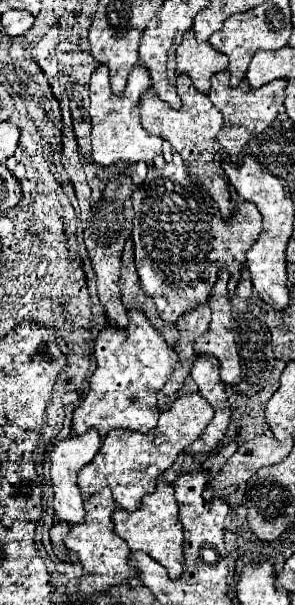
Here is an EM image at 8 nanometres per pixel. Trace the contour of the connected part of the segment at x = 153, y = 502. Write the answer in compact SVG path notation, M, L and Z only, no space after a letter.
M160 482L156 490L142 498L142 504L136 512L116 510L112 514L114 532L126 540L132 550L146 552L158 564L168 570L168 576L178 580L180 572L184 572L184 540L182 540L182 524L178 520L178 506L174 500L174 488L166 482Z

